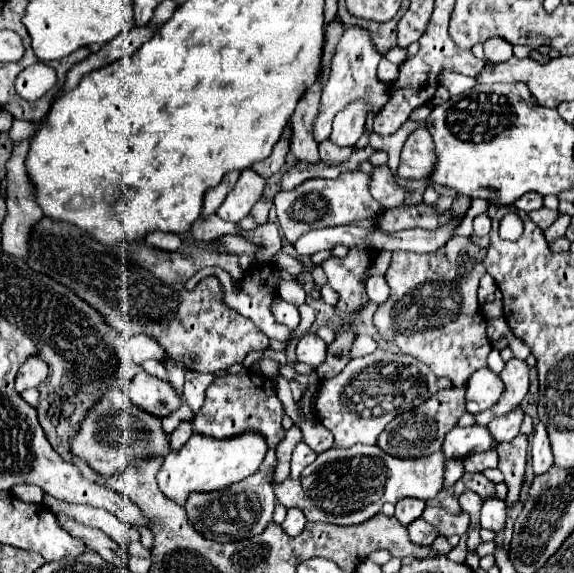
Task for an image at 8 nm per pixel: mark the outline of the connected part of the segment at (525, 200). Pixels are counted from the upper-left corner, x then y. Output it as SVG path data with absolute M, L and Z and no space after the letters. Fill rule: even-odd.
M534 193L524 195L522 199L518 199L518 203L514 203L514 207L520 209L520 211L526 211L526 213L540 209L542 207L542 195L534 195Z

